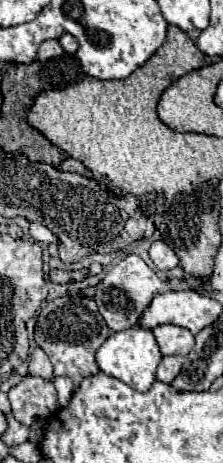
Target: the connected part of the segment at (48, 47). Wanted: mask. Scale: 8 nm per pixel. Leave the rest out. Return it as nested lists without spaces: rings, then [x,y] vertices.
[[[44,41],[38,47],[38,61],[46,61],[46,59],[52,59],[58,55],[64,55],[64,49],[60,47],[58,41]]]

